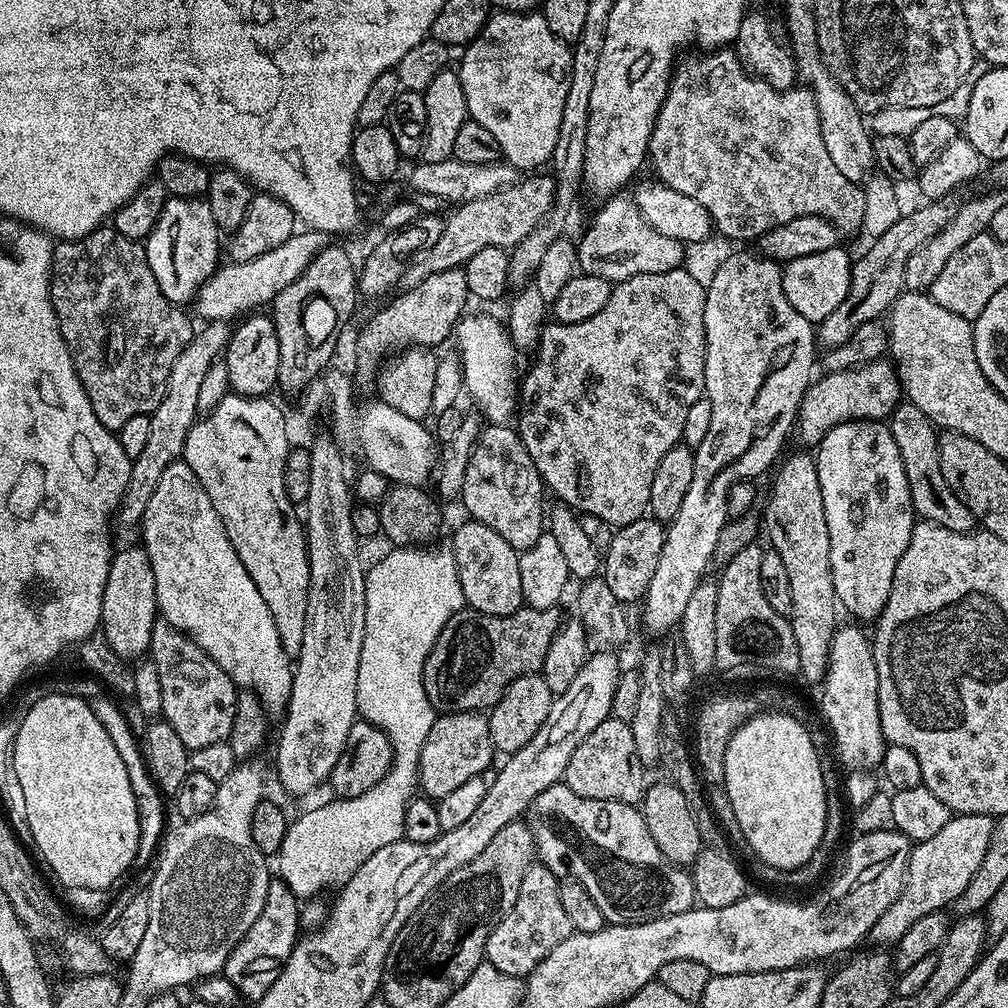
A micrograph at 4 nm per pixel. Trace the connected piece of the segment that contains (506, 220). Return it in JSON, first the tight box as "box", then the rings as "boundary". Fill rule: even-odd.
{"box":[399,174,556,290],"boundary":[[[544,174],[529,175],[532,176],[529,180],[517,179],[509,188],[486,194],[486,198],[478,198],[474,202],[453,207],[452,217],[444,220],[442,234],[438,234],[438,242],[421,248],[407,261],[400,276],[399,287],[407,290],[430,278],[430,274],[442,274],[442,270],[461,267],[485,246],[498,246],[505,250],[515,248],[518,242],[522,242],[522,238],[526,238],[526,234],[530,234],[539,224],[544,223],[555,205],[556,181],[551,175],[540,175]]]}

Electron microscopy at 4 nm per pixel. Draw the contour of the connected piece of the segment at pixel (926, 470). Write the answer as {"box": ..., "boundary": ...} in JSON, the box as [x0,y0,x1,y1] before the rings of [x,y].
{"box":[886,402,977,532],"boundary":[[[901,402],[897,404],[886,423],[894,438],[894,446],[898,446],[898,454],[902,458],[902,470],[906,470],[906,482],[910,486],[910,502],[912,510],[920,520],[929,520],[932,524],[946,526],[946,530],[970,532],[977,527],[974,514],[966,510],[966,506],[946,486],[946,478],[942,478],[942,462],[938,462],[938,429],[935,424],[918,410],[918,406]]]}

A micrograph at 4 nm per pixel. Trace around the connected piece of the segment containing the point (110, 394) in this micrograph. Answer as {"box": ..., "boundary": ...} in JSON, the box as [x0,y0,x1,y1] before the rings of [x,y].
{"box":[50,226,194,430],"boundary":[[[101,226],[88,236],[83,236],[77,240],[57,243],[52,249],[50,298],[56,311],[60,333],[70,350],[70,358],[74,362],[76,377],[82,382],[82,386],[90,398],[90,406],[94,406],[94,414],[98,414],[98,422],[102,422],[102,426],[107,428],[119,430],[122,426],[126,426],[126,422],[130,422],[130,418],[151,414],[166,394],[166,382],[170,378],[171,368],[174,367],[174,358],[178,358],[178,354],[182,354],[185,346],[192,341],[194,327],[192,328],[187,314],[184,313],[187,311],[183,307],[171,304],[166,298],[166,294],[162,294],[162,290],[158,286],[158,278],[154,278],[154,270],[150,270],[150,262],[144,253],[144,244],[139,240],[122,238],[122,234],[118,234],[111,226]]]}

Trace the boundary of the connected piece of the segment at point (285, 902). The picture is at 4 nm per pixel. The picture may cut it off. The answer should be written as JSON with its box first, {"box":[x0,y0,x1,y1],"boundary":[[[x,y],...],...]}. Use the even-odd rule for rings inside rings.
{"box":[222,878,301,1002],"boundary":[[[276,878],[269,883],[266,904],[258,914],[258,920],[250,926],[246,935],[234,946],[234,950],[226,958],[222,973],[240,991],[245,1001],[255,1002],[274,986],[274,978],[278,978],[280,968],[286,958],[290,958],[292,948],[301,935],[300,914],[301,901],[284,884]]]}

